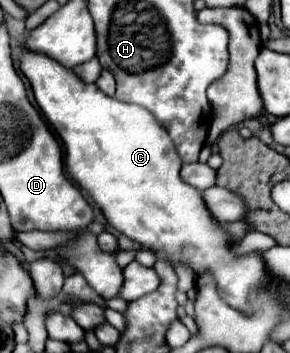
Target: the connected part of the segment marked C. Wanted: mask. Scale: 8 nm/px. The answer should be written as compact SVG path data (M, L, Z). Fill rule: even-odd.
M21 47L19 61L23 75L29 79L33 87L39 109L43 111L45 119L53 125L53 129L57 131L65 145L67 171L83 189L91 193L93 201L105 213L109 225L113 225L119 233L127 235L129 239L141 243L145 249L157 251L165 261L179 261L183 265L189 265L197 275L201 275L203 271L213 273L217 277L215 281L221 299L231 307L245 311L249 307L247 303L249 291L265 287L265 283L271 283L269 277L265 275L267 273L265 263L257 255L257 251L247 253L243 257L229 251L233 245L231 237L225 231L221 231L219 225L213 221L199 191L181 181L179 177L181 159L169 135L157 123L157 119L139 105L129 105L113 97L107 97L105 93L101 93L101 89L97 89L97 85L83 83L71 69L65 69L61 63L53 61L51 57L45 57L43 53Z

